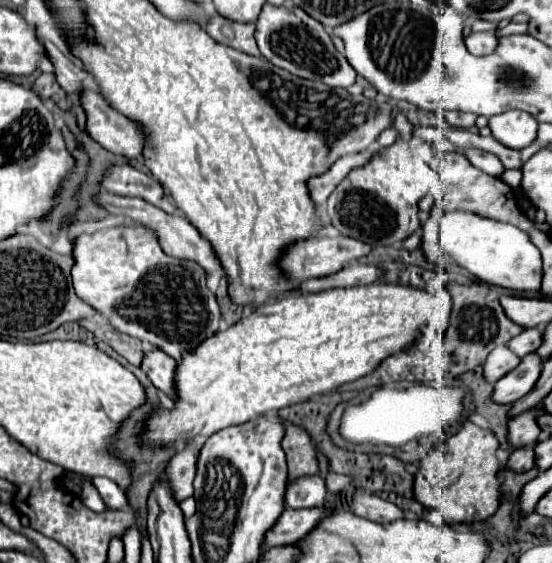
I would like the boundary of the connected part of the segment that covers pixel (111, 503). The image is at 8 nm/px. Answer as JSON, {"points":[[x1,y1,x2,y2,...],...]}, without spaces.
{"points":[[93,477,93,485,97,487,97,491,109,511,119,511,119,509,129,507,125,491,115,481,111,481,107,477]]}

